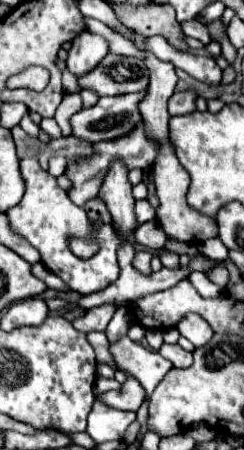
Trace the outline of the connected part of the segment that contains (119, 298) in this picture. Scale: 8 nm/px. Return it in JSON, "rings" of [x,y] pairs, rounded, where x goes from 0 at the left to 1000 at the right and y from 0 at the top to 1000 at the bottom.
{"rings":[[[504,544],[504,549],[488,549],[488,558],[480,558],[480,576],[488,576],[488,593],[496,593],[496,611],[488,611],[488,620],[480,620],[463,633],[447,633],[439,642],[406,647],[406,651],[348,656],[348,660],[324,669],[324,682],[340,682],[340,687],[373,687],[373,682],[430,678],[430,673],[480,673],[480,678],[529,682],[529,673],[545,673],[545,664],[578,664],[578,660],[594,660],[594,656],[619,656],[619,651],[643,651],[643,647],[693,642],[693,638],[725,633],[742,620],[758,620],[775,607],[791,607],[791,602],[832,602],[832,607],[840,607],[848,598],[881,593],[873,584],[857,584],[848,576],[832,576],[832,567],[816,567],[816,571],[791,571],[758,598],[734,593],[734,598],[709,602],[709,598],[668,593],[660,602],[643,602],[643,607],[627,607],[627,611],[586,611],[586,607],[570,607],[570,602],[545,593],[545,562],[553,562],[553,558],[545,558],[537,544]]]}

